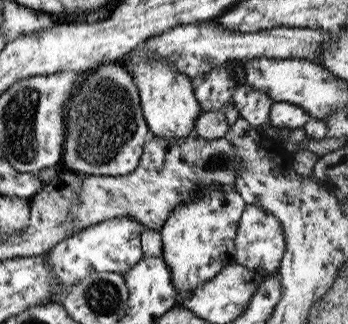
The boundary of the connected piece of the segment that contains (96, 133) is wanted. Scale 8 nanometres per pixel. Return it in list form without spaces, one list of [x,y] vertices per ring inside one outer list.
[[[116,62],[81,72],[63,111],[64,141],[60,166],[83,175],[128,175],[152,134],[141,115],[139,95],[130,73]]]

